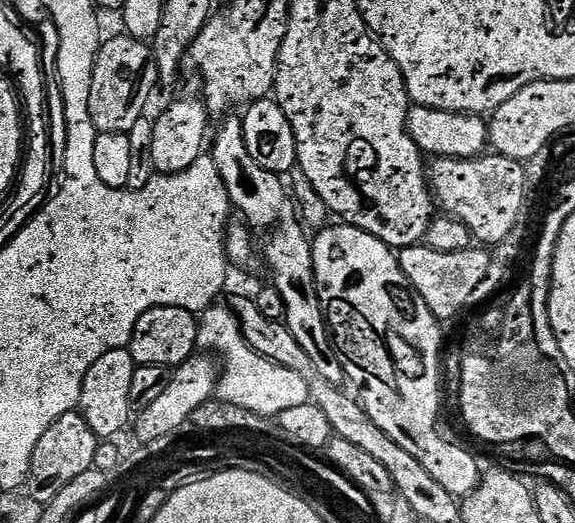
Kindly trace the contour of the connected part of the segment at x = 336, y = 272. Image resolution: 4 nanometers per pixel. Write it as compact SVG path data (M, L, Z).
M326 225L316 232L315 238L312 240L313 264L315 265L315 281L317 282L319 301L325 314L325 324L329 326L329 336L333 339L333 347L339 353L339 361L345 370L346 380L350 384L353 382L357 386L358 392L356 391L356 394L359 396L361 406L365 408L365 411L371 417L371 421L375 421L375 425L379 425L379 429L383 429L383 433L387 433L387 437L391 437L391 441L395 441L395 445L403 445L403 449L407 449L407 453L411 453L411 457L415 457L415 461L419 461L419 465L423 465L423 469L427 469L427 473L431 473L431 477L435 477L435 481L439 481L439 485L443 485L443 489L447 489L447 493L458 497L467 496L480 483L483 467L477 464L476 457L467 448L461 447L462 444L460 442L443 441L435 433L435 425L443 415L443 411L441 411L442 324L431 313L431 309L427 309L423 297L419 297L417 290L407 281L407 277L397 260L394 248L388 247L386 243L379 241L379 237L375 237L358 227L348 225L337 226L341 227Z

